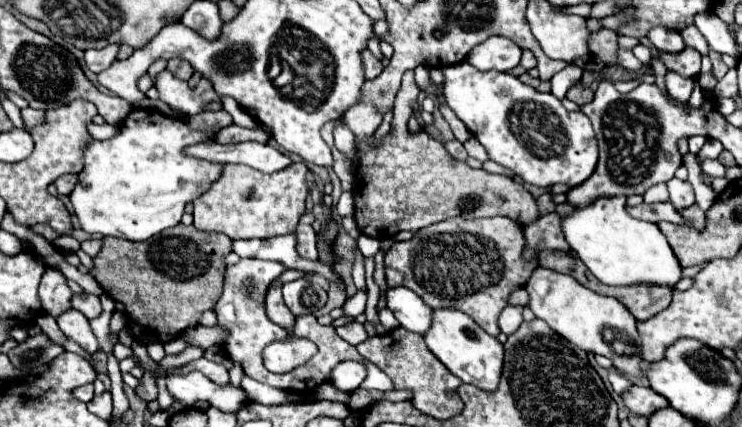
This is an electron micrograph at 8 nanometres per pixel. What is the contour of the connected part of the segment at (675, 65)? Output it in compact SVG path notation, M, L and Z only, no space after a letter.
M684 48L682 52L676 52L676 54L660 52L658 58L664 62L664 66L668 70L678 72L680 76L696 78L700 74L700 60L702 60L702 56L694 48Z

